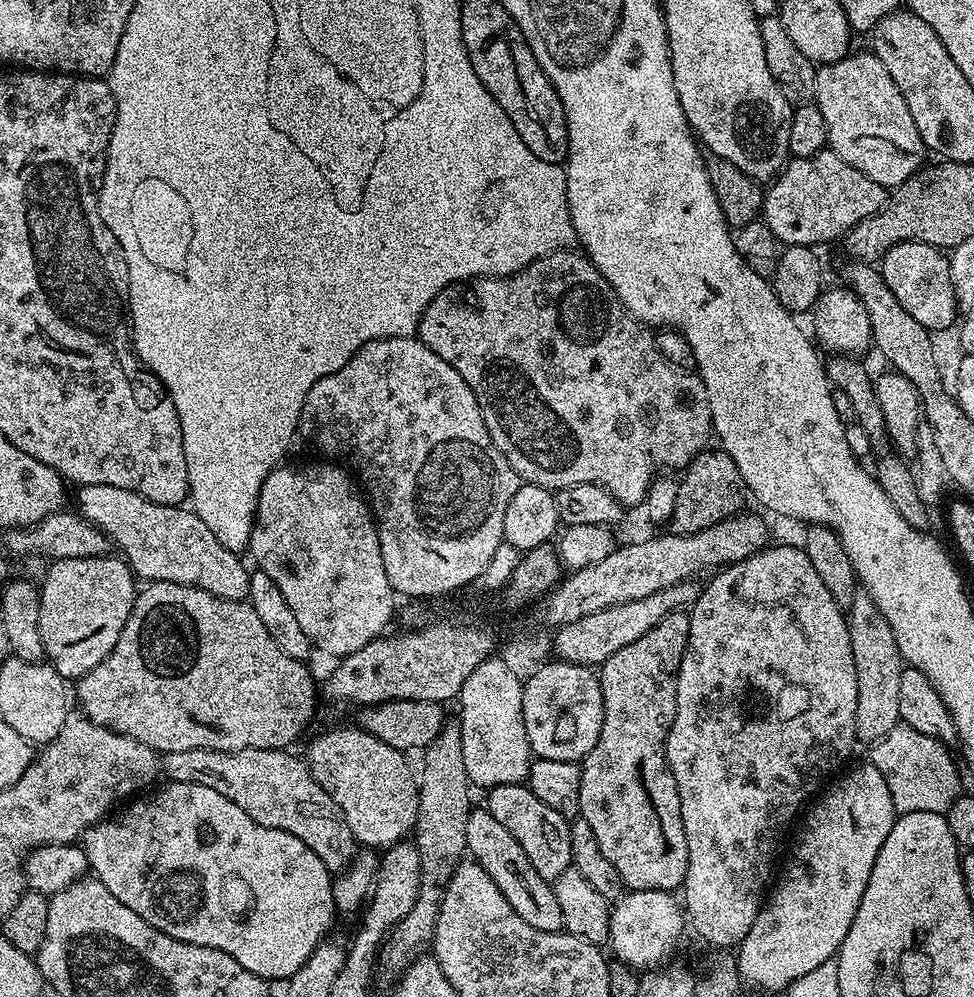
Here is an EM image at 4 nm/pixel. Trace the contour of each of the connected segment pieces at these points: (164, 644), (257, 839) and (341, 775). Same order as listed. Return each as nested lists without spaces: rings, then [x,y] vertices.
[[[154,580],[145,583],[137,591],[136,601],[132,607],[130,618],[126,618],[126,626],[122,626],[122,634],[118,634],[118,642],[114,650],[94,670],[81,676],[74,684],[74,696],[80,699],[79,711],[89,716],[93,722],[102,725],[142,742],[146,746],[155,748],[157,753],[181,752],[191,748],[202,750],[222,750],[223,752],[237,752],[243,748],[282,748],[291,749],[292,743],[308,728],[308,723],[316,716],[316,692],[318,696],[318,684],[312,677],[309,665],[302,660],[290,658],[270,638],[270,630],[262,626],[262,618],[258,618],[258,610],[254,610],[251,603],[244,600],[223,600],[214,594],[210,594],[201,588],[194,586],[182,586],[165,580]]]
[[[168,782],[165,785],[165,788],[157,787],[153,796],[133,799],[127,805],[129,808],[117,820],[105,818],[84,831],[82,847],[95,879],[100,880],[102,886],[106,886],[106,890],[110,890],[110,894],[114,894],[114,898],[122,902],[122,906],[130,906],[130,910],[134,910],[138,918],[146,918],[146,922],[150,922],[154,930],[162,930],[162,934],[170,934],[170,938],[178,938],[178,942],[222,950],[230,954],[230,958],[234,958],[238,966],[250,970],[250,974],[258,974],[266,981],[287,980],[302,967],[306,958],[310,958],[310,954],[314,954],[319,944],[325,943],[327,936],[324,935],[331,930],[332,919],[337,919],[332,893],[333,873],[329,872],[322,858],[318,858],[318,854],[314,854],[314,850],[310,850],[310,846],[302,842],[302,838],[294,838],[294,834],[286,834],[286,830],[281,828],[267,828],[254,822],[254,818],[250,818],[250,814],[246,814],[242,806],[234,806],[234,802],[230,802],[230,798],[225,798],[223,794],[218,794],[218,790],[210,790],[210,786],[198,786],[190,782]]]
[[[359,726],[324,732],[308,748],[306,763],[314,782],[342,810],[357,845],[383,850],[399,844],[413,831],[418,818],[418,776],[401,749],[386,746]]]

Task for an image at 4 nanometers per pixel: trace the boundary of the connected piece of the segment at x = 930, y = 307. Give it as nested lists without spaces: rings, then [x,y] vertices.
[[[907,240],[886,250],[886,254],[878,262],[878,267],[890,294],[894,294],[894,298],[898,298],[899,304],[905,308],[906,314],[922,322],[922,326],[927,328],[929,333],[937,334],[936,332],[943,328],[950,327],[952,319],[954,324],[958,316],[958,305],[948,277],[948,256],[941,249]]]

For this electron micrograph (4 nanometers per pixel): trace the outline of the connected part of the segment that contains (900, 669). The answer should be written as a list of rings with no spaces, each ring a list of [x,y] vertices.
[[[858,594],[846,609],[850,650],[854,650],[854,666],[858,670],[858,710],[854,714],[857,741],[871,746],[901,723],[898,710],[898,686],[902,683],[905,662],[894,642],[890,622],[882,618],[882,610],[866,594]]]

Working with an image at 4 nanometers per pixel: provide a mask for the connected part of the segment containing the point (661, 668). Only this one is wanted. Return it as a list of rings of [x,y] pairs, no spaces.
[[[668,612],[656,626],[646,630],[638,642],[622,646],[618,654],[598,668],[604,717],[594,750],[590,750],[580,764],[579,819],[590,822],[590,830],[594,830],[594,838],[598,838],[598,850],[602,850],[602,854],[606,854],[607,860],[614,865],[614,870],[618,870],[625,889],[634,892],[672,892],[679,889],[684,883],[688,865],[686,830],[682,826],[678,786],[664,759],[664,739],[668,737],[674,722],[676,675],[689,634],[688,612]]]

